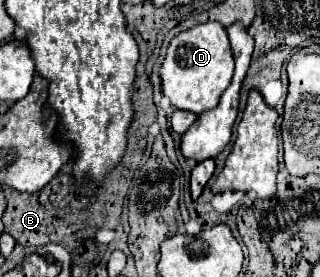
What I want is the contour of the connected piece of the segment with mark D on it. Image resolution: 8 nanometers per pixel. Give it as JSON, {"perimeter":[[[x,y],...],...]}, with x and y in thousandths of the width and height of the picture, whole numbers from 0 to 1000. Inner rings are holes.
{"perimeter":[[[641,79],[597,108],[553,123],[503,231],[509,339],[534,361],[547,390],[628,412],[684,375],[691,339],[722,303],[734,260],[734,209],[709,108],[684,79]]]}

